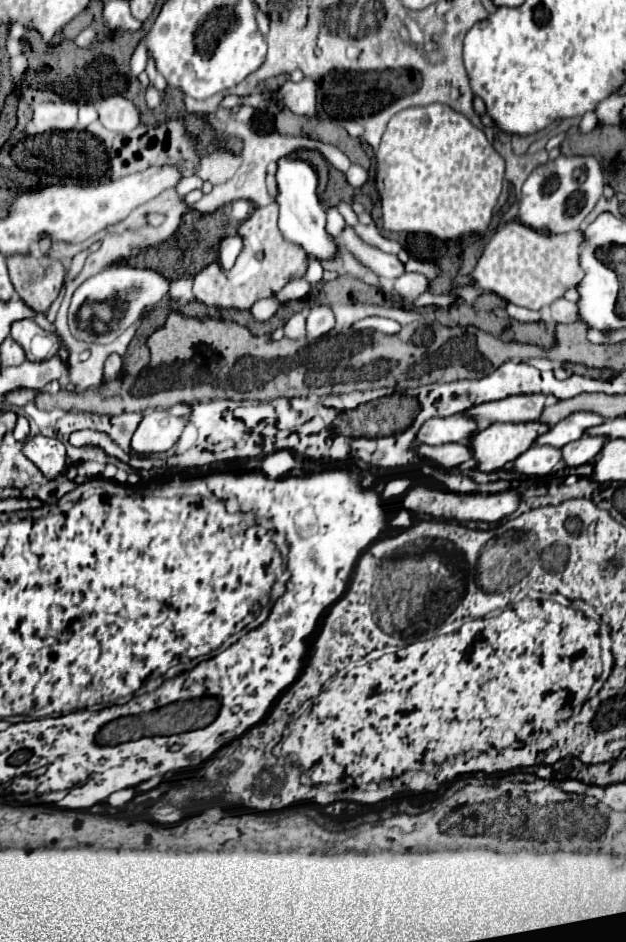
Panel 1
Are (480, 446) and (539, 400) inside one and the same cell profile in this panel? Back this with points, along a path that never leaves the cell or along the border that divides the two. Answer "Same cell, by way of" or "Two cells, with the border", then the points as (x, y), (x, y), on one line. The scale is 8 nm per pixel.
Two cells, with the border (478, 430), (481, 430), (482, 428), (487, 428), (488, 426), (491, 426), (493, 423), (498, 422), (526, 423), (538, 421)

